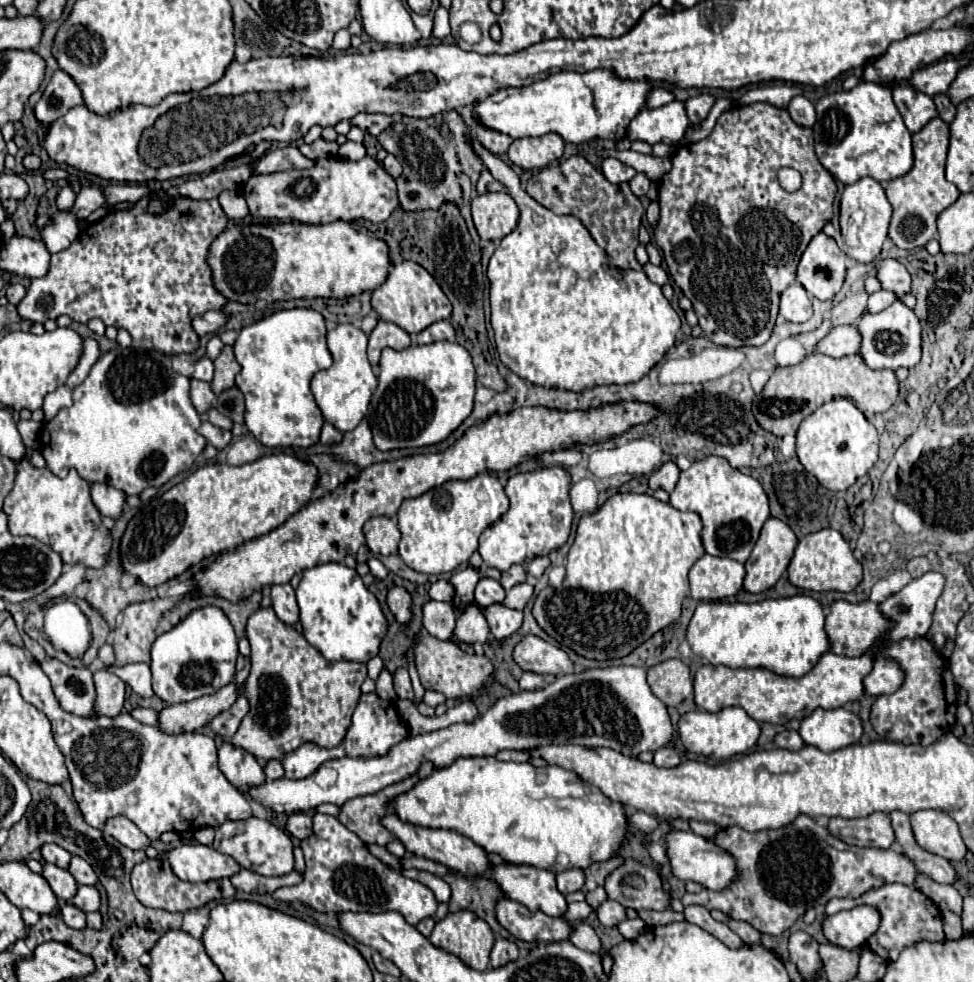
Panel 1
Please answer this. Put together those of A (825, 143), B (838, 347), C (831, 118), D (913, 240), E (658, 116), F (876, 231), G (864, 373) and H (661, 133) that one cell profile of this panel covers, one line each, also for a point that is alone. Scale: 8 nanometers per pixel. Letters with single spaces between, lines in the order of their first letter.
A C
B
D
E H
F
G

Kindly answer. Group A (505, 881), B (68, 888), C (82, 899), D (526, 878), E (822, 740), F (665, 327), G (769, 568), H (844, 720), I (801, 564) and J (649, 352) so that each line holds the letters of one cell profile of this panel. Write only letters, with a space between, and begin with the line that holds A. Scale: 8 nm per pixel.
A D
B
C
E H
F J
G
I

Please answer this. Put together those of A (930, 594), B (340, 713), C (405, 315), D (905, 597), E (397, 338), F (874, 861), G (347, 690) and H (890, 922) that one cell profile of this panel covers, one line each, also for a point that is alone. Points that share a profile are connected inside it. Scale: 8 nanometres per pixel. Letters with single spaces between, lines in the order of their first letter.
A D
B G
C
E
F
H

